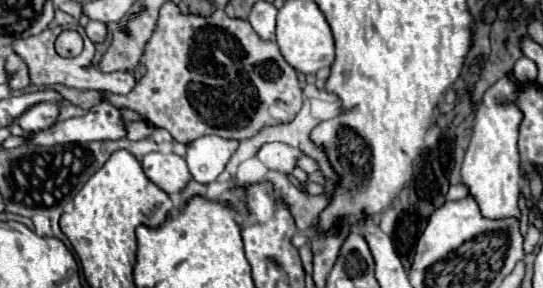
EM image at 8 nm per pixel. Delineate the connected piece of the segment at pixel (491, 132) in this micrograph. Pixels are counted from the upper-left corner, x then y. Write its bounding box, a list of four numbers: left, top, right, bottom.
[460,76,522,220]

